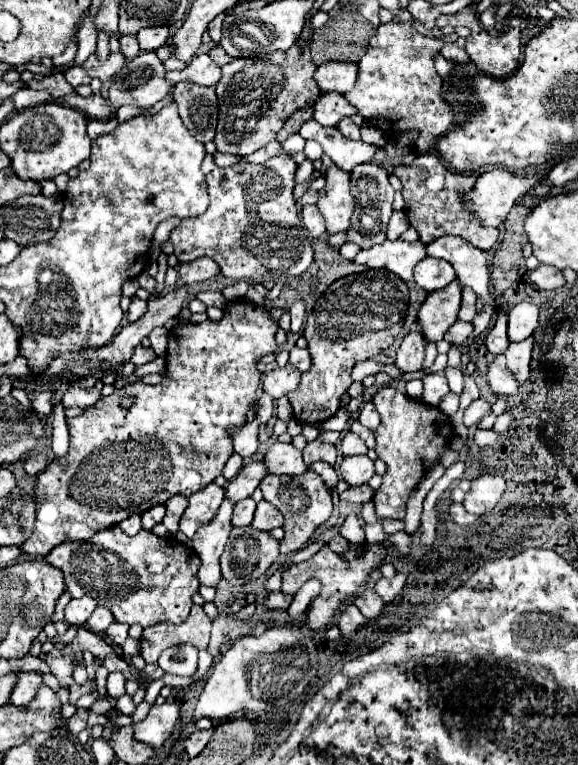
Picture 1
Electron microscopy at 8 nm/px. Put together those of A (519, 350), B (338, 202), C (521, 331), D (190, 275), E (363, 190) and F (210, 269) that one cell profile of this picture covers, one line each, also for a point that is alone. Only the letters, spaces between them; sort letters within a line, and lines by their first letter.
A
B
C
D F
E

